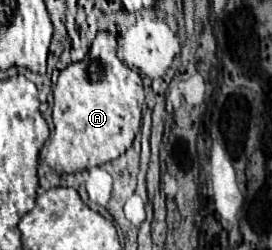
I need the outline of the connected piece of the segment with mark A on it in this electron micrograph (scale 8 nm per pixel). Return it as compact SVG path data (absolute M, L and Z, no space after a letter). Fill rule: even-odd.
M100 31L92 41L88 55L78 61L70 63L66 69L60 71L58 83L54 87L54 135L48 141L48 155L46 161L56 173L76 173L82 169L90 169L96 165L104 165L116 157L120 157L126 149L132 147L134 135L140 131L142 125L142 103L144 103L144 89L138 71L126 67L116 55L116 37L108 31Z

